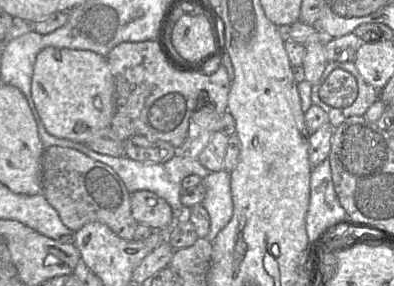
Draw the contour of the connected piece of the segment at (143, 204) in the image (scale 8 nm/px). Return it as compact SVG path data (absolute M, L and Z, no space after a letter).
M141 190L130 195L131 213L137 223L149 226L153 231L170 229L176 218L171 206L163 199L151 191Z

